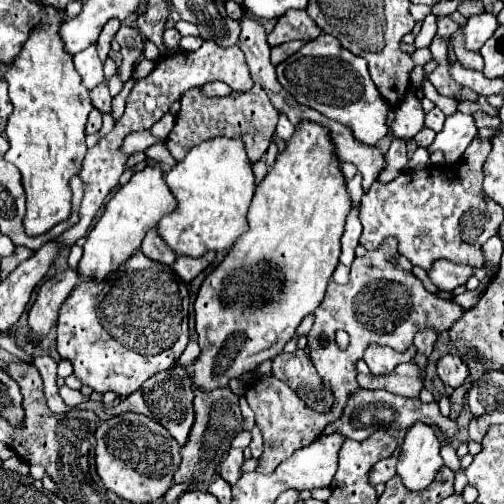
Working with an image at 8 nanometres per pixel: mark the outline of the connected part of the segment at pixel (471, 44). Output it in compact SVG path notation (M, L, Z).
M481 13L481 15L473 15L471 19L467 19L467 23L463 25L461 33L465 35L465 47L471 51L479 51L481 45L491 37L491 33L497 29L497 17L489 15L489 13Z

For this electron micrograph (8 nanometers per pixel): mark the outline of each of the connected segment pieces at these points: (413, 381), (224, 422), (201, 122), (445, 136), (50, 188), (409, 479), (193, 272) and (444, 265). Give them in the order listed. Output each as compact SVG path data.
M401 363L395 367L395 373L391 377L373 377L369 375L357 375L357 383L363 389L383 389L401 397L419 397L419 391L423 387L423 379L419 377L419 369L415 363Z
M195 389L193 407L195 425L191 427L187 443L181 447L183 461L179 465L179 473L175 473L175 483L187 483L189 487L205 487L219 477L219 465L223 457L227 457L231 441L239 431L243 431L243 415L239 411L239 397L231 389Z
M253 85L249 91L243 93L231 93L229 97L205 97L201 95L199 87L193 87L181 97L181 111L175 119L171 135L165 139L165 145L169 147L171 155L181 161L195 145L203 143L203 139L229 137L243 141L249 161L257 163L271 143L277 119L279 111L271 105L267 93L263 93L259 85Z
M457 111L455 115L449 115L445 119L443 129L437 133L433 145L427 148L429 155L439 149L443 151L447 163L457 163L475 135L477 135L477 127L473 117Z
M49 9L47 17L43 17L33 29L23 45L21 53L15 57L11 69L5 73L5 81L9 83L9 97L13 103L13 113L7 121L7 139L9 151L3 155L9 163L13 163L23 175L23 189L27 195L27 215L23 219L23 227L27 235L43 235L53 229L57 223L67 221L71 215L71 187L69 181L73 175L79 175L87 145L85 145L85 123L93 105L89 101L89 89L83 87L79 73L73 67L73 57L63 49L63 41L59 39L59 25L63 15L55 9Z
M415 423L405 433L397 473L411 491L423 491L433 479L443 459L439 455L441 441L435 429L427 423Z
M179 257L179 259L173 263L173 271L175 271L183 281L191 281L191 279L195 279L207 265L209 265L207 257L199 257L199 259Z
M435 261L431 269L427 271L431 283L435 283L441 291L453 291L459 285L465 285L469 275L473 275L471 267L467 265L455 265L451 261Z

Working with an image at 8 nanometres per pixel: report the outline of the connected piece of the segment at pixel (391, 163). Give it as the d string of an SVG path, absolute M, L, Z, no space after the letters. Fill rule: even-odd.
M393 139L389 151L387 151L387 165L383 167L383 173L379 173L379 181L393 181L397 175L409 169L409 155L407 155L407 143L401 139Z

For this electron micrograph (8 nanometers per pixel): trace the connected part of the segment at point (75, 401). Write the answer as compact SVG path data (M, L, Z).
M61 387L61 389L59 389L59 395L63 397L63 401L65 401L69 407L77 407L77 405L81 405L81 403L87 401L87 397L83 397L79 391L73 391L73 389L69 389L69 387Z

